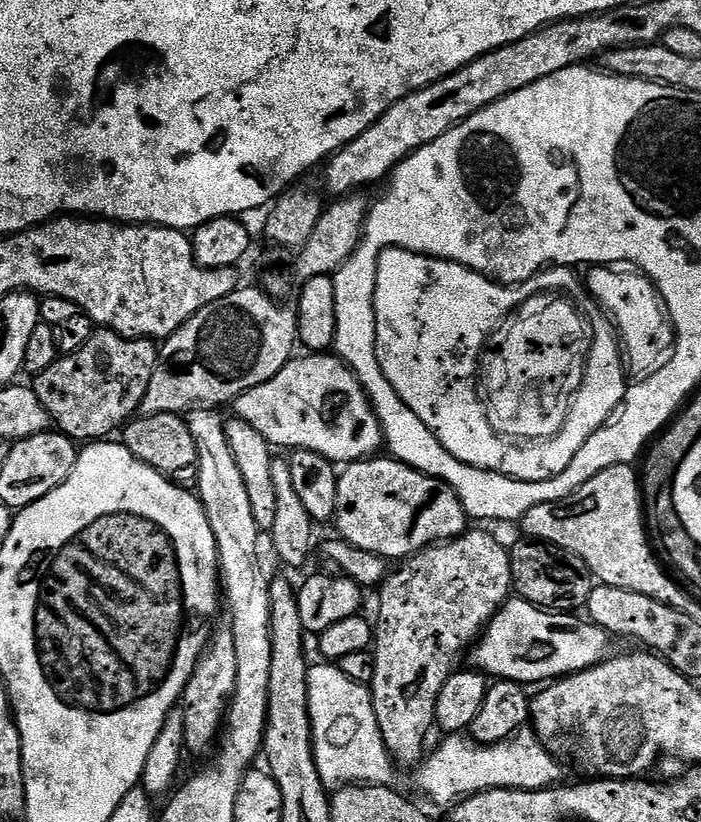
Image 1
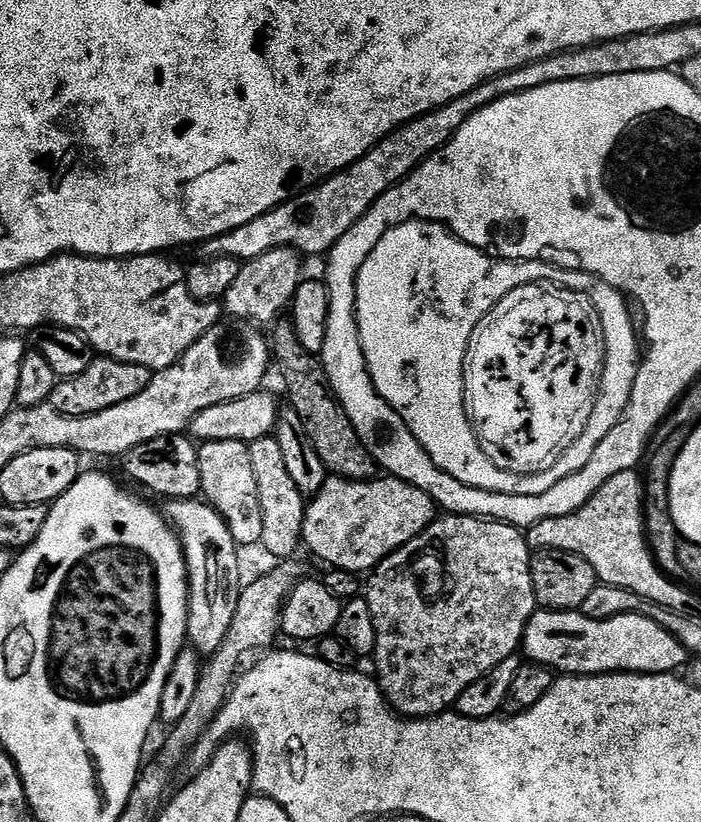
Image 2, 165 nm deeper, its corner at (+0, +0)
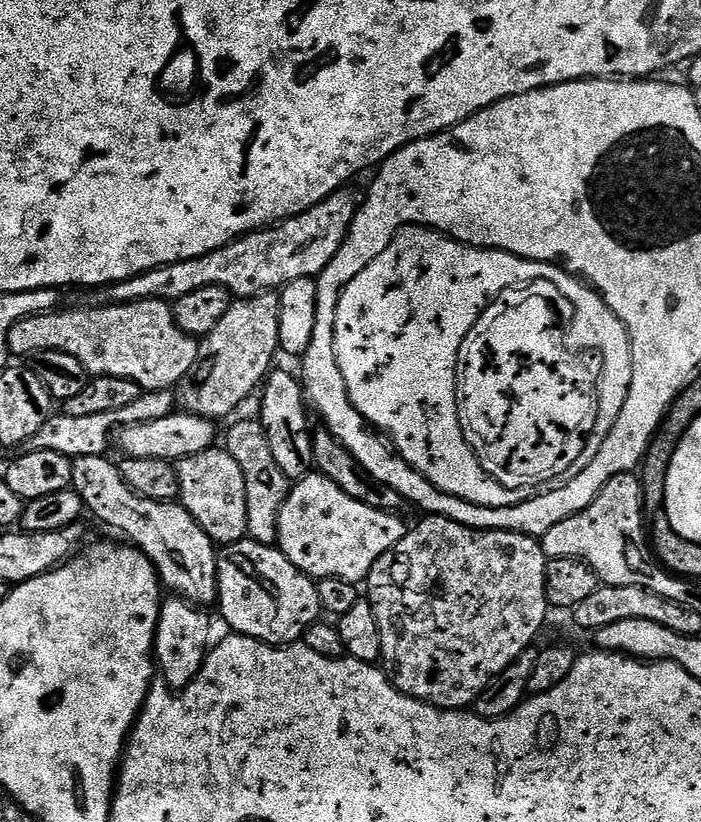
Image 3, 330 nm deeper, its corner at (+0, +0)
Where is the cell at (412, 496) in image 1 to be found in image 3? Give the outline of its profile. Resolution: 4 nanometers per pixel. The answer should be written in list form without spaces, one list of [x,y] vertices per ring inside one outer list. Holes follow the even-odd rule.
[[[309,474],[291,485],[278,514],[276,539],[288,561],[313,580],[342,578],[359,585],[367,581],[374,562],[404,537],[406,525],[400,518],[397,513],[376,509],[344,493],[329,477]]]

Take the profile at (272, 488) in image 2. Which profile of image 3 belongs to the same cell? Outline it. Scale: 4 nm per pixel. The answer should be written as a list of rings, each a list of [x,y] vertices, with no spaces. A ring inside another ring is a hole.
[[[259,419],[240,420],[228,432],[226,451],[242,466],[242,474],[246,478],[246,502],[248,503],[248,536],[259,544],[277,543],[278,514],[286,502],[290,491],[290,481],[278,462],[274,462],[274,453],[270,451],[270,442],[266,438],[266,430]]]

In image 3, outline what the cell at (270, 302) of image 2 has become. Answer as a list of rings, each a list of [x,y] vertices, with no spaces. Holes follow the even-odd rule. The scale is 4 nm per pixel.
[[[275,291],[233,299],[230,310],[226,310],[218,326],[200,340],[192,372],[178,385],[179,407],[213,422],[220,422],[223,416],[230,415],[256,387],[257,391],[265,383],[268,373],[273,371],[272,359],[280,352],[279,321],[280,298]]]

